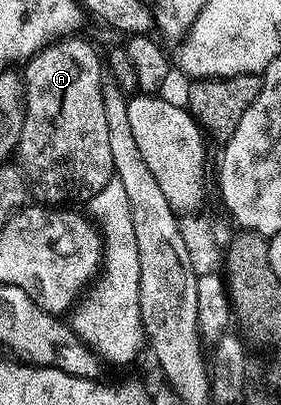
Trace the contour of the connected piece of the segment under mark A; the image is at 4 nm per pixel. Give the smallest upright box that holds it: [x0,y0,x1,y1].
[17,38,115,205]

